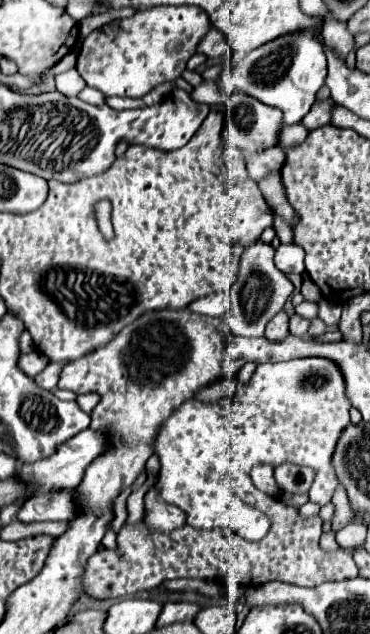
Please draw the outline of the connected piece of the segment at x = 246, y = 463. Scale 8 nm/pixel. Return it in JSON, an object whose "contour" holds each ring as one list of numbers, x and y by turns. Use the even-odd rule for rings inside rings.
{"contour":[[293,359,285,363,263,363,255,369,251,381,247,385,239,385,233,399,223,399,219,403,199,403,197,399,185,401,173,415,163,423,155,451,161,461,157,489,161,499,171,505,177,505,187,513,187,523,197,529,213,529,223,527,227,521,227,511,231,507,233,519,229,521,229,529,247,541,259,541,267,535,271,521,265,513,255,507,235,499,229,493,229,475,233,471,251,471,259,463,281,465,285,461,295,465,305,465,315,469,315,483,309,489,311,501,319,505,327,505,331,501,333,491,339,485,335,479,335,469,331,467,331,453,335,453,335,443,343,433,343,427,349,423,351,403,345,395,345,381,337,369,337,365,329,359]]}

